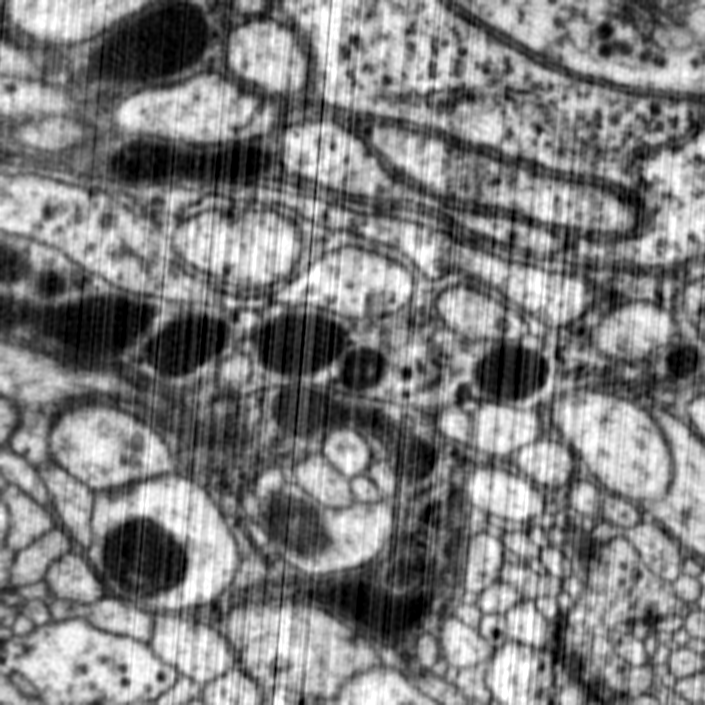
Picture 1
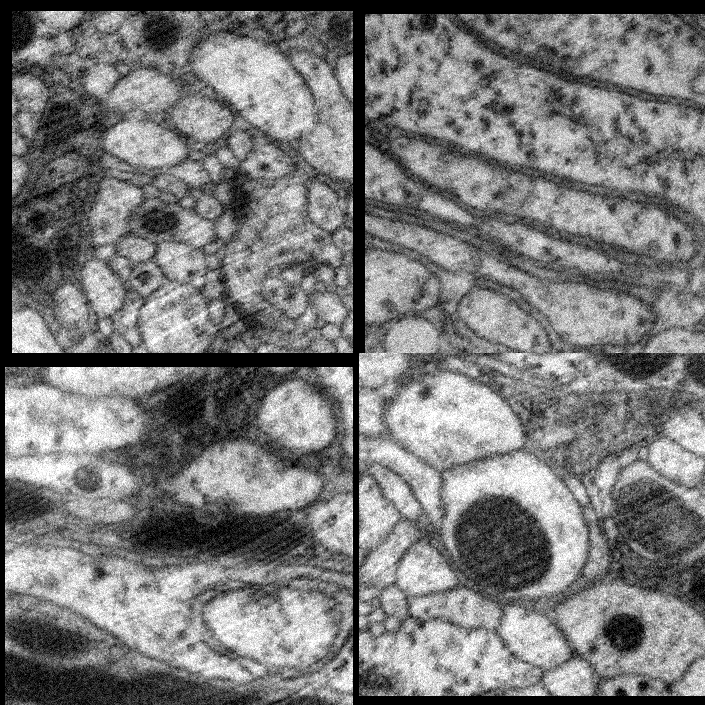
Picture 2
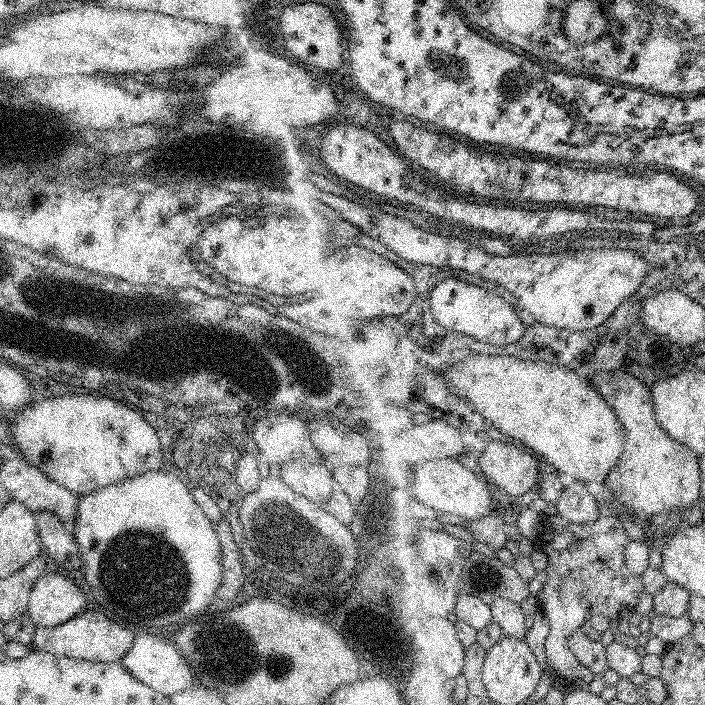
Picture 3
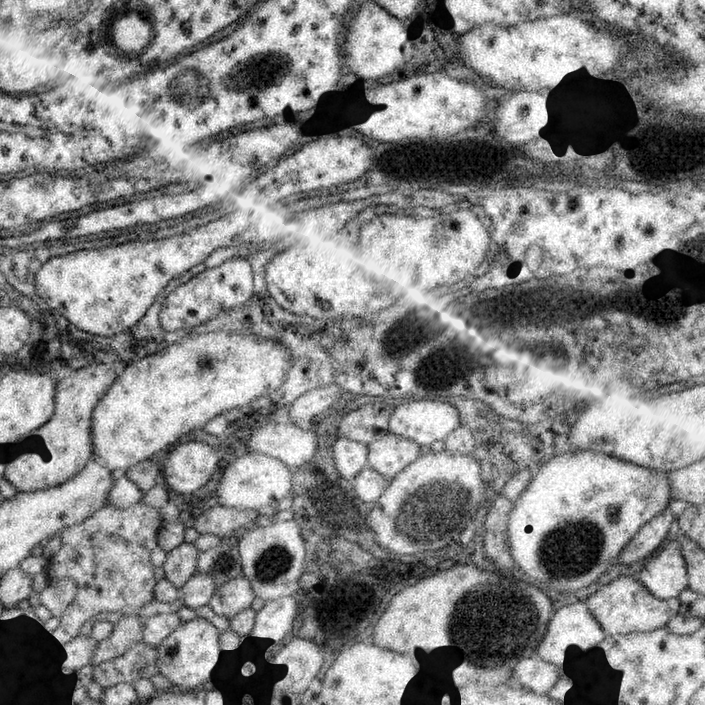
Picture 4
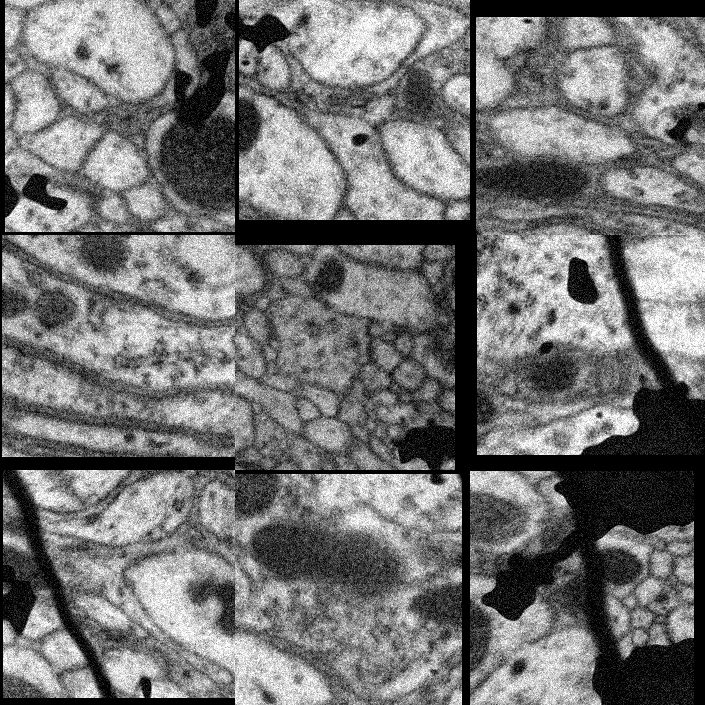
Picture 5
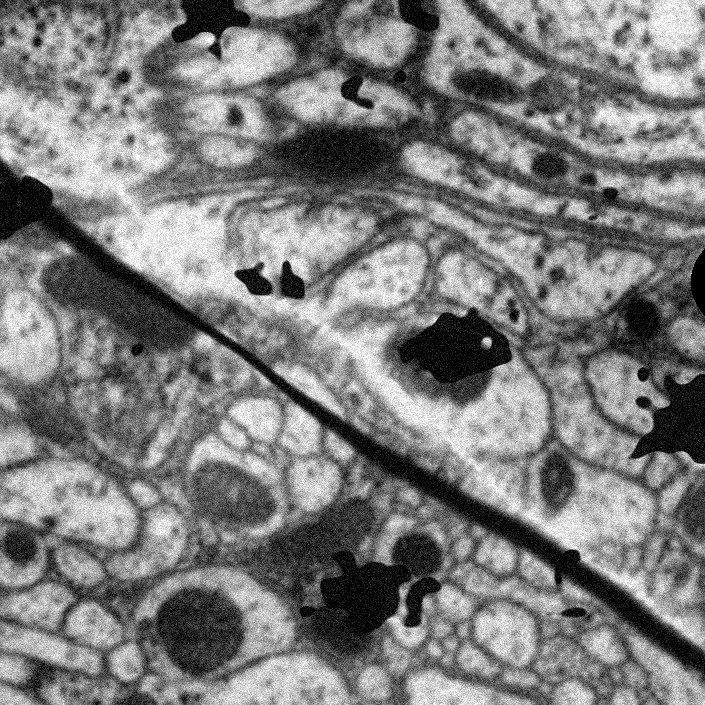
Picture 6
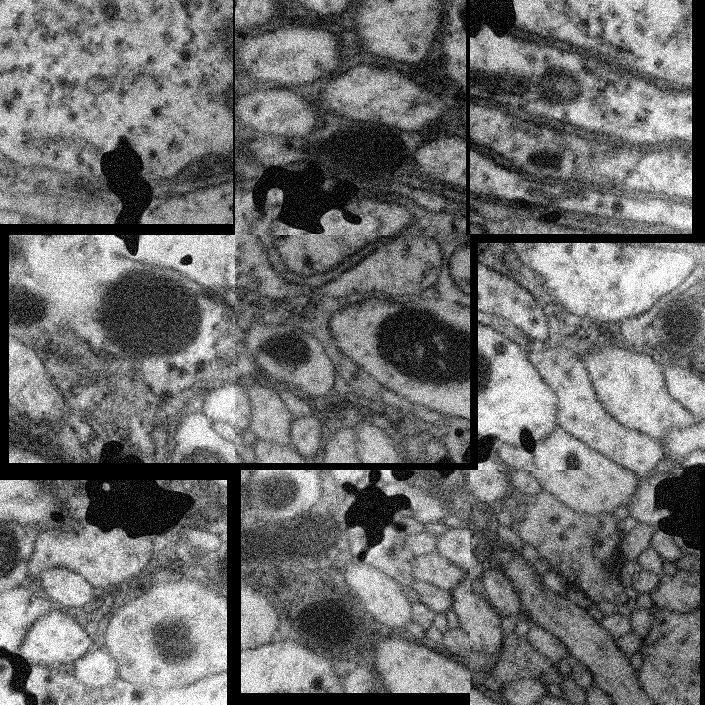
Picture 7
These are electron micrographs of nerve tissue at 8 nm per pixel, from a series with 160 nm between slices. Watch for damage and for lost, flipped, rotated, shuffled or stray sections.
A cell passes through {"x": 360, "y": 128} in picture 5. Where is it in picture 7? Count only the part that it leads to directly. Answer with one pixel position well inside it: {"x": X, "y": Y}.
{"x": 578, "y": 412}

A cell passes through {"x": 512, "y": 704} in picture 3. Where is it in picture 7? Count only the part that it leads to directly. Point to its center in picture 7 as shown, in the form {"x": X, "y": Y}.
{"x": 472, "y": 623}

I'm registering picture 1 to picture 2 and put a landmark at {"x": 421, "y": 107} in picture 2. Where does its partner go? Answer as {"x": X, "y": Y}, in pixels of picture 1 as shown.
{"x": 411, "y": 86}

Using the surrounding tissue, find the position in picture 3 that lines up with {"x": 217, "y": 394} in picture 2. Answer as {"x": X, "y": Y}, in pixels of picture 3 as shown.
{"x": 221, "y": 23}

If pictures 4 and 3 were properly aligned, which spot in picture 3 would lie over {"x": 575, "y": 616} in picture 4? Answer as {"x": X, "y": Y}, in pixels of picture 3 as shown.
{"x": 131, "y": 642}

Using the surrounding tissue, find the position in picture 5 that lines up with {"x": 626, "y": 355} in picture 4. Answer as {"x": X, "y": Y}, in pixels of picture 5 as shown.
{"x": 326, "y": 602}

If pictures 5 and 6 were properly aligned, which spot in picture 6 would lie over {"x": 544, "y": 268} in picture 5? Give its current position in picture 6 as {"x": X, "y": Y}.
{"x": 16, "y": 83}

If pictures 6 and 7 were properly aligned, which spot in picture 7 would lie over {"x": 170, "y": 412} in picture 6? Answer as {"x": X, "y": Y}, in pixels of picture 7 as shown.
{"x": 164, "y": 405}

